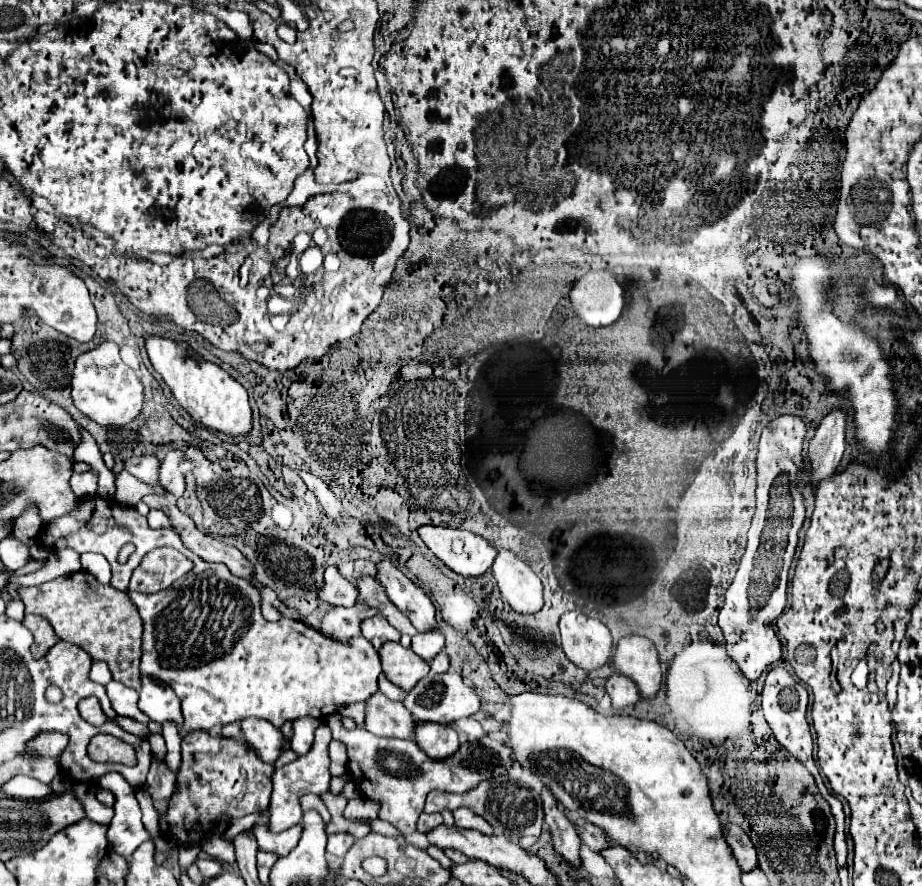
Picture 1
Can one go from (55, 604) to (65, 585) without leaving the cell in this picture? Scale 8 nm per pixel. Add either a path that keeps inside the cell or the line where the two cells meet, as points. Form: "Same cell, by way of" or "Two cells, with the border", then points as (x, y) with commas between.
Same cell, by way of (56, 592)

